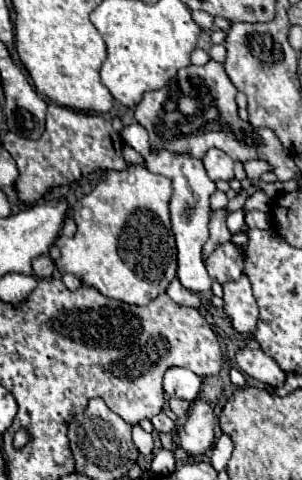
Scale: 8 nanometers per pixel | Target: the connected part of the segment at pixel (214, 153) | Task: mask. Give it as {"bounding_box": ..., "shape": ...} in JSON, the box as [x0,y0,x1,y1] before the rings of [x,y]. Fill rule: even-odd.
{"bounding_box":[203,150,233,180],"shape":[[[209,150],[203,158],[203,166],[211,180],[231,180],[233,178],[233,160],[223,150]]]}

